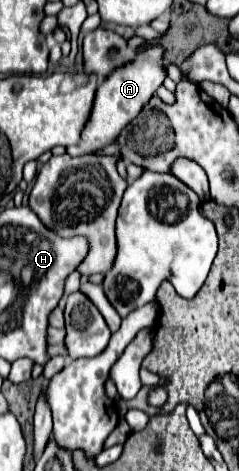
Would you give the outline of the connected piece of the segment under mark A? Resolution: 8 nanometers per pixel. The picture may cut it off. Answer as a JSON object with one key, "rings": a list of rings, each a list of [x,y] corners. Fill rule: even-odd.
{"rings":[[[150,44],[136,54],[136,60],[132,64],[128,64],[128,68],[118,68],[112,76],[108,76],[100,84],[100,88],[96,90],[92,112],[82,130],[80,142],[76,146],[66,148],[66,152],[70,156],[96,154],[104,146],[116,142],[116,138],[122,134],[122,130],[142,112],[142,108],[150,102],[154,92],[162,86],[162,82],[164,82],[162,54],[164,54],[164,48],[160,44]]]}

